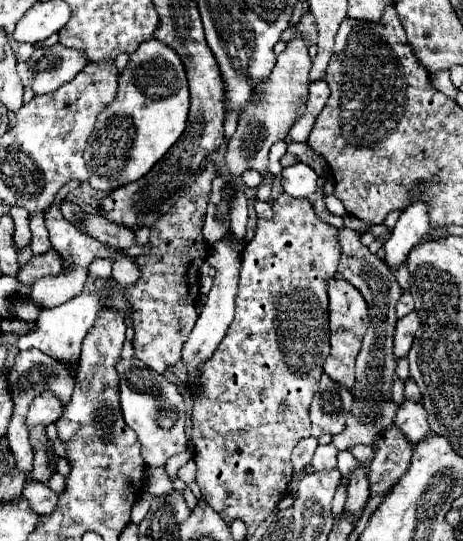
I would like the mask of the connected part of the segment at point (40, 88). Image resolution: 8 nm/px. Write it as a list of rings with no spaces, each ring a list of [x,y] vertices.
[[[56,43],[52,47],[36,49],[28,63],[34,65],[36,69],[30,87],[34,89],[36,95],[42,95],[54,93],[60,85],[76,77],[76,73],[80,73],[82,67],[86,67],[86,55]]]

